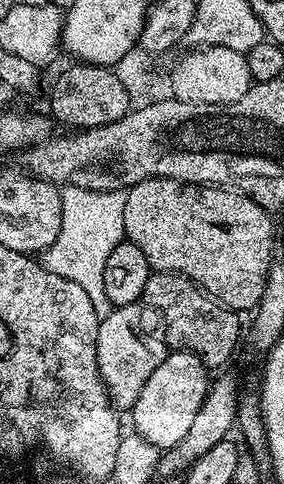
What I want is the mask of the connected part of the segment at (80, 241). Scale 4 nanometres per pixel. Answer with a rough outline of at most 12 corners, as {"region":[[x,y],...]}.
{"region":[[68,185],[41,264],[101,319],[105,263],[125,240],[126,192]]}

